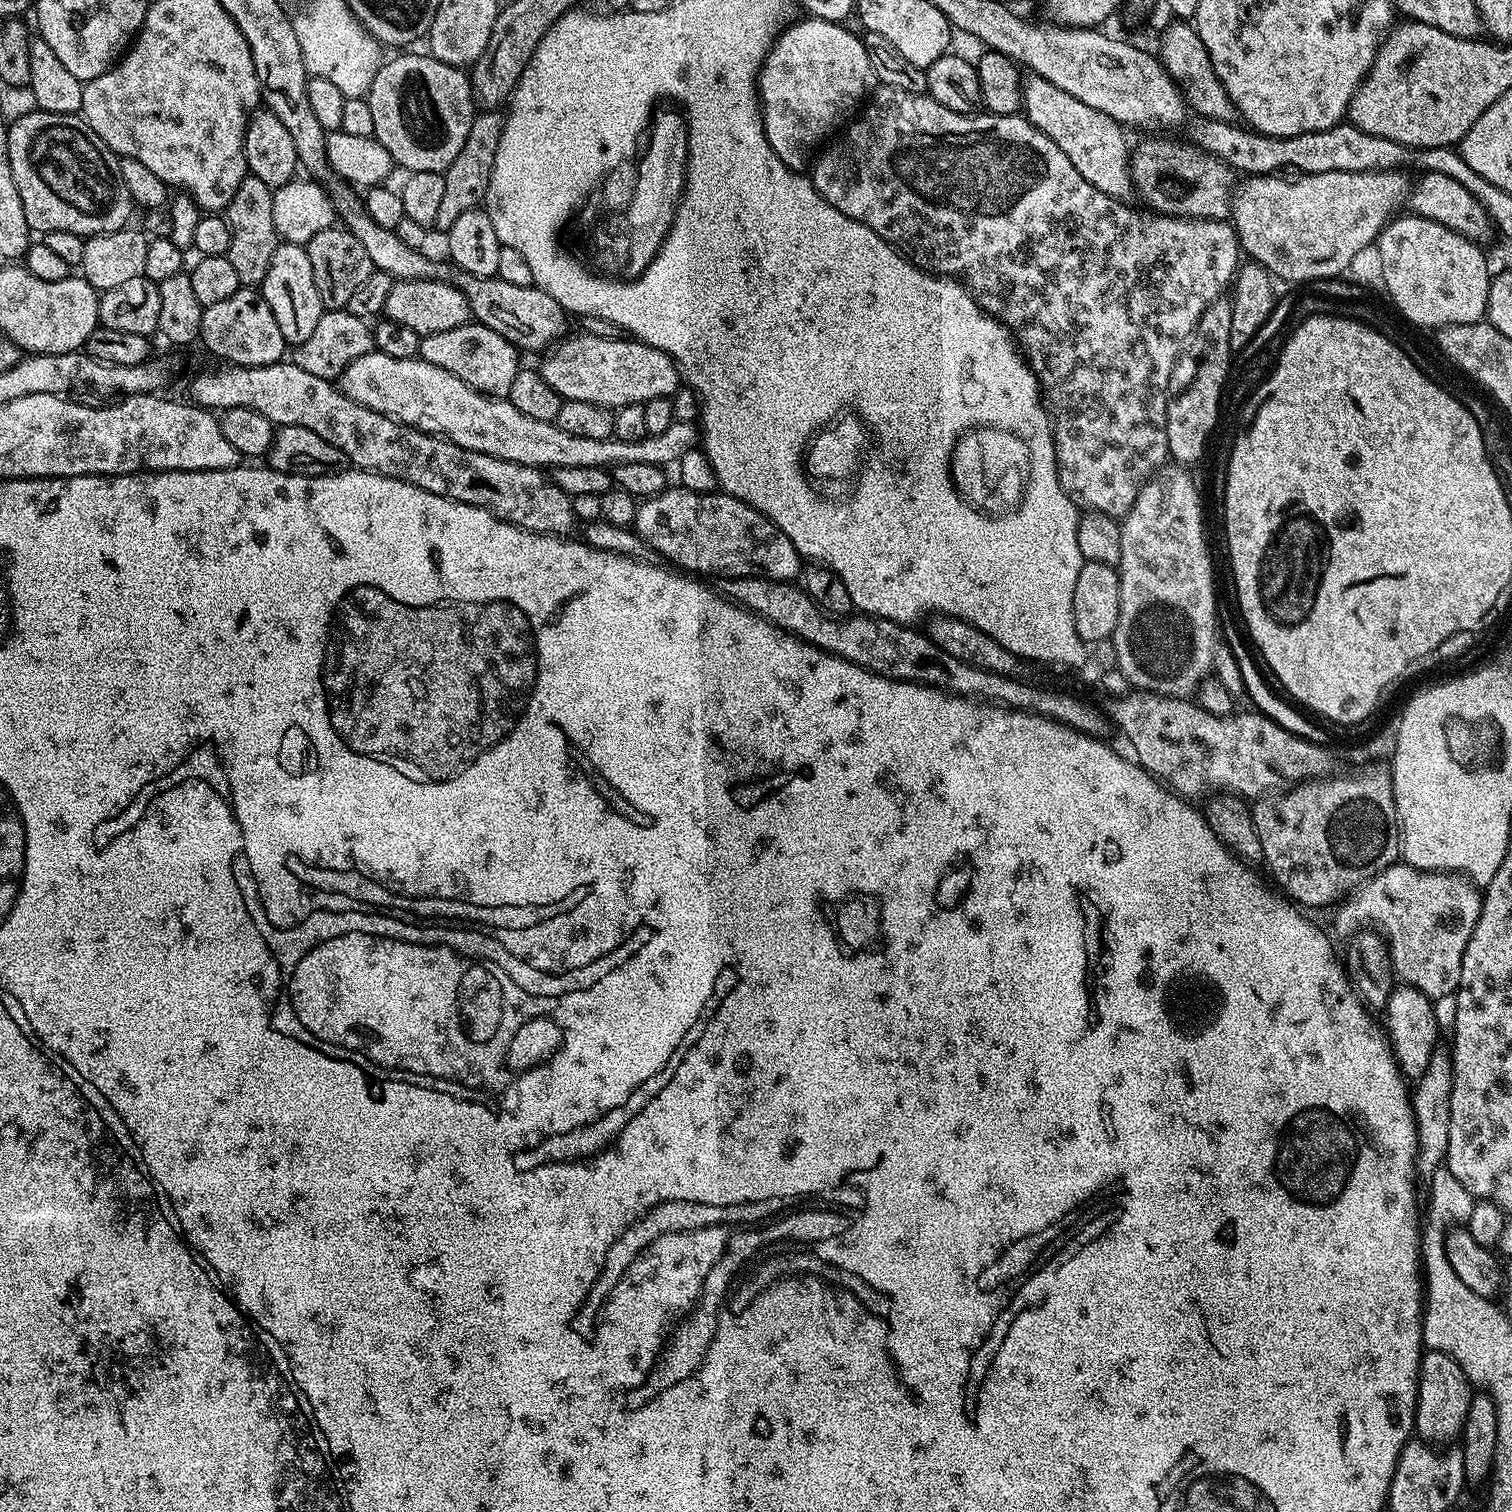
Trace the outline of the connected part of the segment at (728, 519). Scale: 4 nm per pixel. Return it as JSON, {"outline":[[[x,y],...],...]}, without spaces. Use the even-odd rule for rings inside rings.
{"outline":[[[670,486],[657,496],[649,496],[637,507],[634,531],[652,547],[657,557],[665,556],[673,560],[668,562],[688,574],[711,578],[760,576],[763,580],[792,582],[802,572],[802,557],[794,542],[790,542],[790,538],[786,538],[786,534],[782,534],[782,530],[767,520],[758,509],[720,490],[703,493],[692,492],[683,486]]]}

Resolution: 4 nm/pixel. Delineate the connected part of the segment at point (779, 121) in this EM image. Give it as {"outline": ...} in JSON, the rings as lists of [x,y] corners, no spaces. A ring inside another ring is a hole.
{"outline":[[[805,19],[781,31],[758,73],[758,99],[764,113],[766,138],[784,165],[797,170],[809,167],[824,136],[840,123],[843,125],[857,111],[856,100],[863,101],[878,84],[859,35],[856,37],[840,22]]]}

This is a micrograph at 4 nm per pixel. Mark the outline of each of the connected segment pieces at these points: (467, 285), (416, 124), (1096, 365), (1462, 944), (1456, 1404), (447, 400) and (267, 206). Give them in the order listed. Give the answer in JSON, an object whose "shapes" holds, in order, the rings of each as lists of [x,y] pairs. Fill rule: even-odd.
{"shapes":[[[[336,178],[333,181],[333,184],[330,184],[330,192],[336,202],[339,219],[343,227],[352,232],[358,242],[362,242],[366,254],[370,254],[373,269],[390,274],[396,280],[447,280],[458,290],[462,290],[462,294],[466,294],[472,315],[479,323],[488,324],[498,330],[520,350],[547,349],[569,331],[569,313],[565,312],[558,302],[554,302],[550,294],[535,286],[513,286],[499,278],[475,276],[457,267],[453,267],[452,273],[448,274],[447,263],[444,265],[436,260],[427,260],[421,249],[406,246],[406,242],[399,240],[393,229],[378,226],[364,209],[363,199],[359,195],[356,197],[357,193],[343,180]]],[[[412,52],[409,56],[396,56],[393,60],[385,59],[381,63],[380,69],[374,74],[372,85],[369,86],[366,93],[366,99],[370,106],[370,114],[374,118],[374,136],[378,142],[382,142],[382,146],[386,146],[386,150],[390,150],[390,158],[393,165],[404,167],[408,172],[421,172],[422,170],[430,170],[431,172],[443,172],[450,166],[450,162],[454,162],[454,158],[458,158],[458,150],[462,150],[462,146],[466,143],[466,134],[470,134],[470,126],[472,118],[476,115],[478,108],[474,103],[474,93],[472,90],[472,81],[469,73],[464,68],[455,68],[446,62],[442,62],[438,58],[434,58],[431,54],[423,54]]],[[[877,87],[867,101],[868,109],[864,113],[861,111],[847,125],[848,133],[841,138],[840,144],[834,145],[829,152],[821,151],[820,161],[818,156],[811,165],[812,185],[823,200],[830,202],[830,206],[870,226],[874,234],[878,234],[897,252],[904,253],[913,264],[919,264],[921,268],[936,274],[955,274],[963,278],[981,308],[991,312],[1019,337],[1028,365],[1039,380],[1043,399],[1050,409],[1060,481],[1085,509],[1101,512],[1104,516],[1124,518],[1132,511],[1144,485],[1169,463],[1168,383],[1176,360],[1191,341],[1202,314],[1229,291],[1242,263],[1242,249],[1235,227],[1225,220],[1187,220],[1185,216],[1139,212],[1115,200],[1110,193],[1099,188],[1099,183],[1082,178],[1082,174],[1074,170],[1074,162],[1070,162],[1070,158],[1066,158],[1066,154],[1062,154],[1062,150],[1058,150],[1058,146],[1054,146],[1046,134],[1039,132],[1020,114],[1000,116],[1000,128],[996,128],[996,132],[988,132],[988,136],[952,136],[952,140],[928,140],[928,104],[931,100],[932,97],[924,92]]],[[[1397,862],[1361,884],[1337,907],[1336,928],[1340,932],[1350,932],[1355,926],[1374,929],[1388,946],[1395,977],[1435,1000],[1453,995],[1460,986],[1462,956],[1481,916],[1482,904],[1481,891],[1467,877],[1457,873],[1422,872],[1409,864]]],[[[1425,1351],[1420,1358],[1416,1386],[1415,1435],[1433,1446],[1444,1446],[1455,1441],[1461,1435],[1473,1395],[1473,1385],[1469,1384],[1462,1366],[1458,1366],[1452,1356]]],[[[375,350],[354,358],[338,377],[340,391],[351,400],[378,410],[398,422],[423,432],[453,440],[466,450],[496,456],[506,462],[525,464],[541,470],[555,470],[566,466],[590,466],[611,469],[617,464],[650,462],[661,466],[675,465],[691,448],[697,447],[698,428],[691,419],[680,418],[670,430],[657,436],[645,436],[638,442],[622,442],[615,438],[578,438],[566,434],[555,422],[526,418],[506,398],[493,398],[475,392],[462,378],[454,378],[442,366],[430,366],[419,358],[390,358]]],[[[249,174],[238,186],[226,209],[226,219],[232,235],[227,258],[244,286],[263,285],[266,270],[270,270],[270,258],[274,258],[278,237],[272,213],[272,194],[273,189],[269,188],[266,182]]]]}

